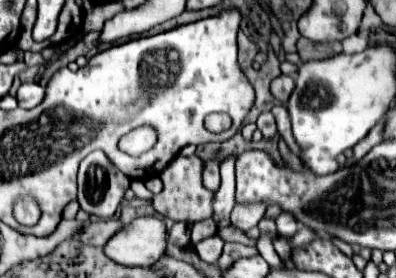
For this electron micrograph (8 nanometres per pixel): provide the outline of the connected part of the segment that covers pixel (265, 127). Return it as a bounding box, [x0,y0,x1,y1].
[256,111,277,140]

